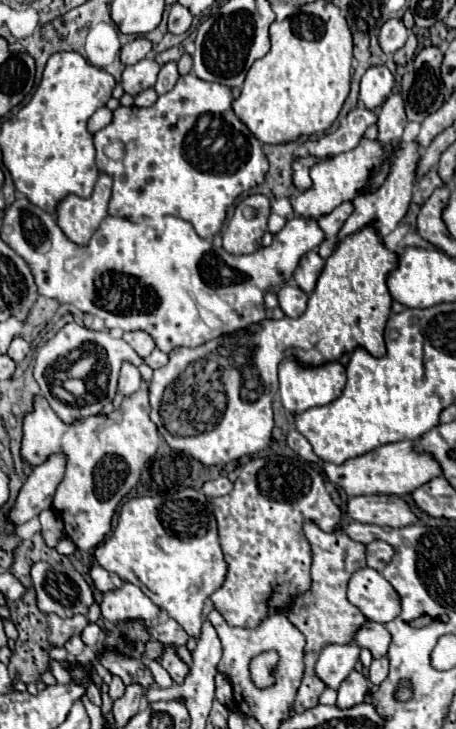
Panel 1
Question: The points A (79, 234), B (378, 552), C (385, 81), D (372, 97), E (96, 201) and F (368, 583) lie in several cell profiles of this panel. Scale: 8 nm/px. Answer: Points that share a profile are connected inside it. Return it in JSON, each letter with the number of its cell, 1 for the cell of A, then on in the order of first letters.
{"A":1,"B":2,"C":3,"D":3,"E":1,"F":4}

